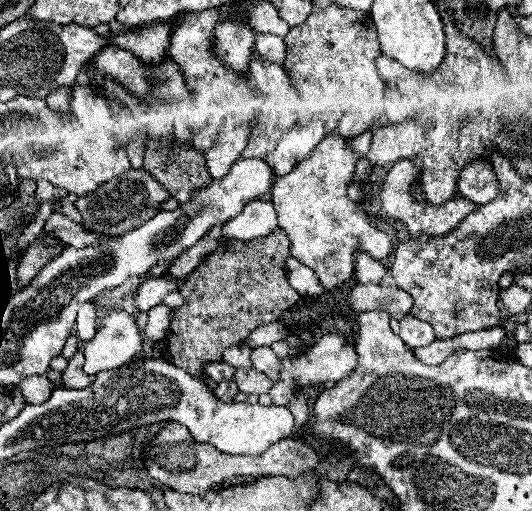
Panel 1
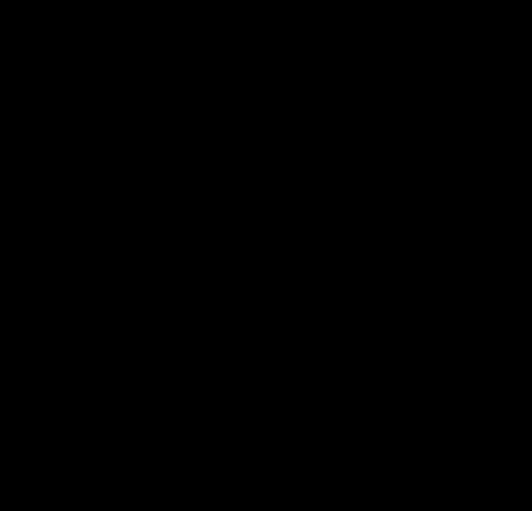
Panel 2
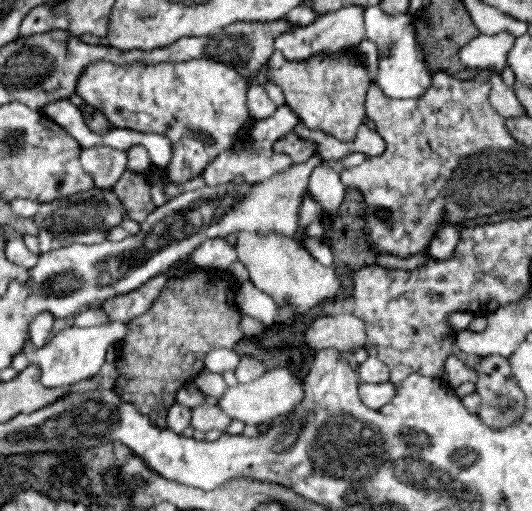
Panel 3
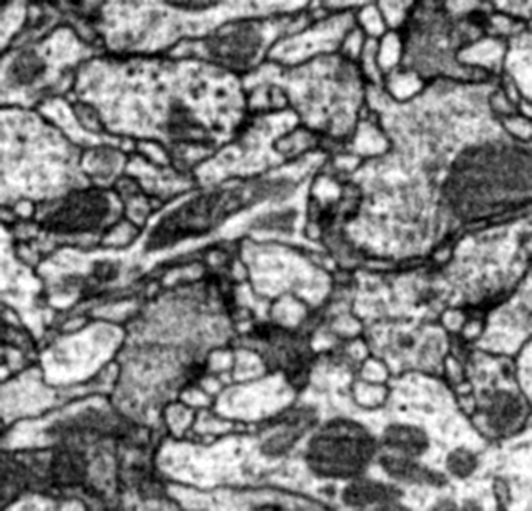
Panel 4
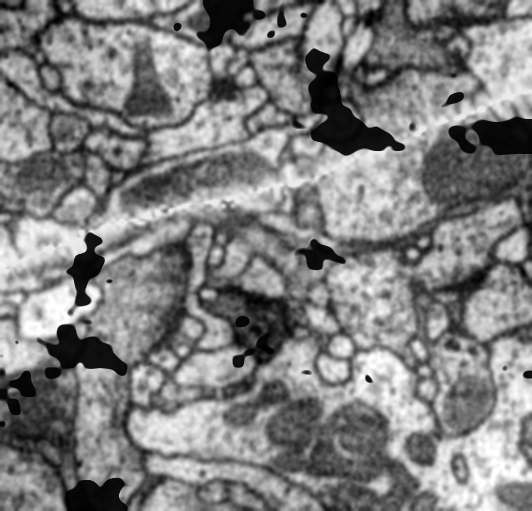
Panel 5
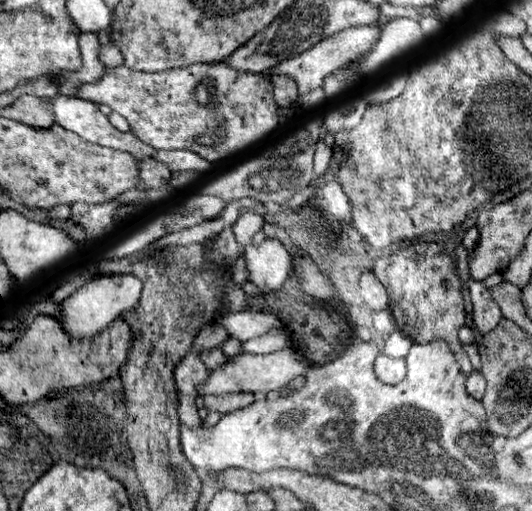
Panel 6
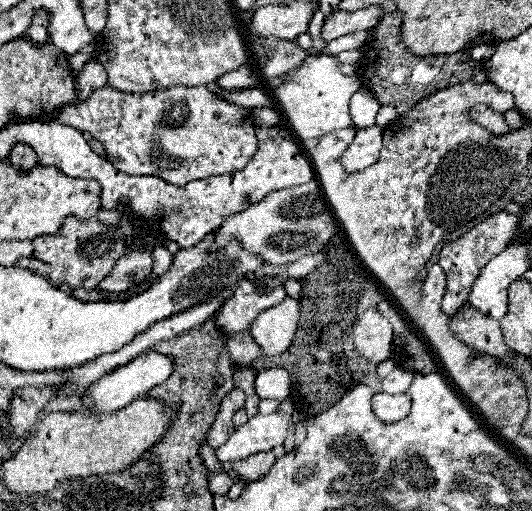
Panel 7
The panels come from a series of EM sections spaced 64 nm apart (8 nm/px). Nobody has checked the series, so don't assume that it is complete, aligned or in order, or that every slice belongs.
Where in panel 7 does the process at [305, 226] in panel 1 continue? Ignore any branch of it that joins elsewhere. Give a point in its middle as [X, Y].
[275, 331]

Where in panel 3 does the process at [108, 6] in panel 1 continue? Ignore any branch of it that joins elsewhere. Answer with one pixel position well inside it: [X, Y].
[86, 8]

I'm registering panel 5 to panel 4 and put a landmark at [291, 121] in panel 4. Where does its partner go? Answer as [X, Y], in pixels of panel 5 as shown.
[258, 99]

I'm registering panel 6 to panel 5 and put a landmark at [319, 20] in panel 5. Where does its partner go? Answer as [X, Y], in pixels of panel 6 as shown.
[398, 41]

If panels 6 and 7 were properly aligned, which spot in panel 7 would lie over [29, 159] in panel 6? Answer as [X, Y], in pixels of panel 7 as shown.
[7, 197]

